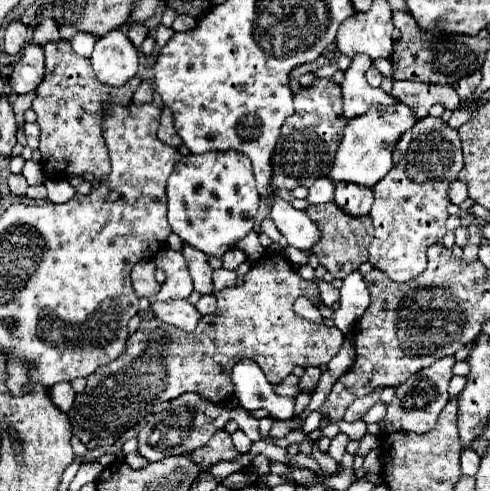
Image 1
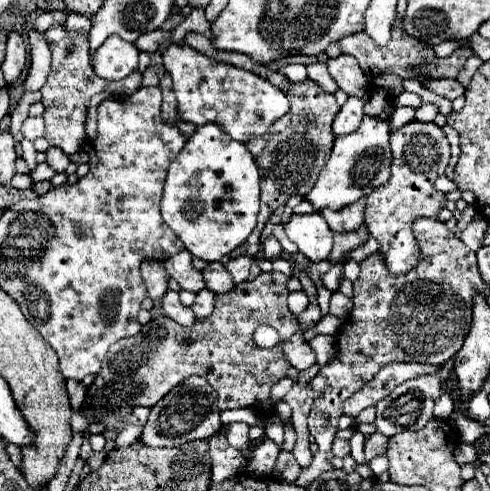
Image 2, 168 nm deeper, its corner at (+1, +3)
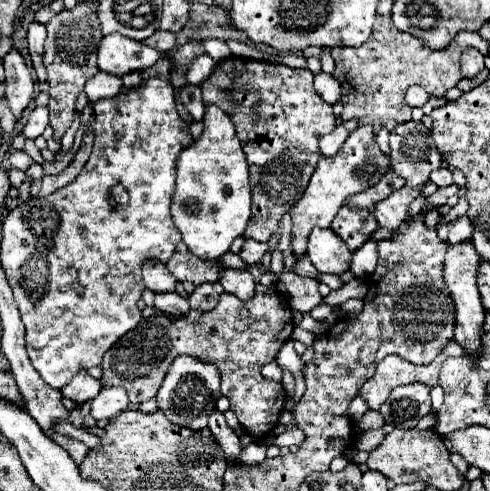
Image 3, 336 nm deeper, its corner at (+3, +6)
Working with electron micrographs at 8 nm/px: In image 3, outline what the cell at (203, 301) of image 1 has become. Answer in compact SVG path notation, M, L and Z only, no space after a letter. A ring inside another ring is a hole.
M206 282L202 286L196 286L194 294L188 298L190 308L208 312L218 304L218 296L224 292L224 288L218 282Z

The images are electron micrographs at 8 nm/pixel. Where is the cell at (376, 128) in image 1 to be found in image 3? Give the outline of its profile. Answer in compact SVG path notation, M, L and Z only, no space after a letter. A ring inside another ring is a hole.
M358 126L348 140L344 142L344 146L338 150L338 154L334 156L320 156L318 166L310 178L310 184L306 188L306 192L302 194L302 198L290 208L290 216L292 216L292 252L296 256L304 254L306 250L306 240L308 234L314 226L322 226L328 228L330 222L334 220L334 216L338 214L338 210L346 204L346 200L354 194L364 192L366 188L372 188L374 184L378 184L378 180L382 180L382 176L386 174L390 164L388 154L384 154L376 142L376 134L370 126Z

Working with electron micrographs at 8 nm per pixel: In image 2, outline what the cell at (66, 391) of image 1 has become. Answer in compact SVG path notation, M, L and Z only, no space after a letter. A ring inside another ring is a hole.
M72 379L66 381L66 387L68 387L72 409L80 409L84 403L84 397L86 397L86 387L80 381L72 381Z

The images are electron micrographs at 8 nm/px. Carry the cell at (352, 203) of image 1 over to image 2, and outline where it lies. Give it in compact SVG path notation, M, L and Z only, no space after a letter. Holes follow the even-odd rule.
M358 199L356 203L340 209L338 213L326 209L322 211L322 217L326 219L326 223L330 225L332 231L356 231L362 223L364 223L364 205L366 199Z

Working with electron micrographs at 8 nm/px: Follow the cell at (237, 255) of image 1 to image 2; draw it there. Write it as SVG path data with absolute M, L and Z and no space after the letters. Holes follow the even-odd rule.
M310 79L292 85L286 91L286 95L290 101L290 111L268 129L268 135L262 135L260 139L248 139L246 143L260 171L260 187L262 187L260 213L258 213L258 225L252 231L252 235L240 247L236 247L236 251L230 257L258 255L260 233L268 223L270 215L276 211L276 207L284 205L288 197L306 195L314 187L324 163L328 161L328 155L332 153L332 143L334 143L332 121L336 117L336 111L340 111L334 95L326 95Z

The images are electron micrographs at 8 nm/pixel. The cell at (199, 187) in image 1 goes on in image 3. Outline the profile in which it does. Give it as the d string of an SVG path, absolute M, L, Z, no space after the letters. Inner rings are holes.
M210 104L206 106L202 124L202 136L186 146L178 156L176 188L172 194L170 214L188 250L202 260L214 260L228 252L232 242L246 230L252 214L252 192L248 182L246 154L230 116L218 106Z

